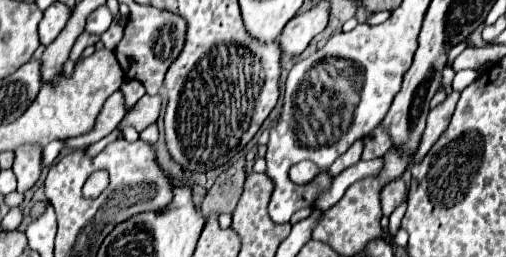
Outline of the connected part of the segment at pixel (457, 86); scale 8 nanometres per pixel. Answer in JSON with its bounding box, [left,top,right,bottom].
[452,69,482,92]

